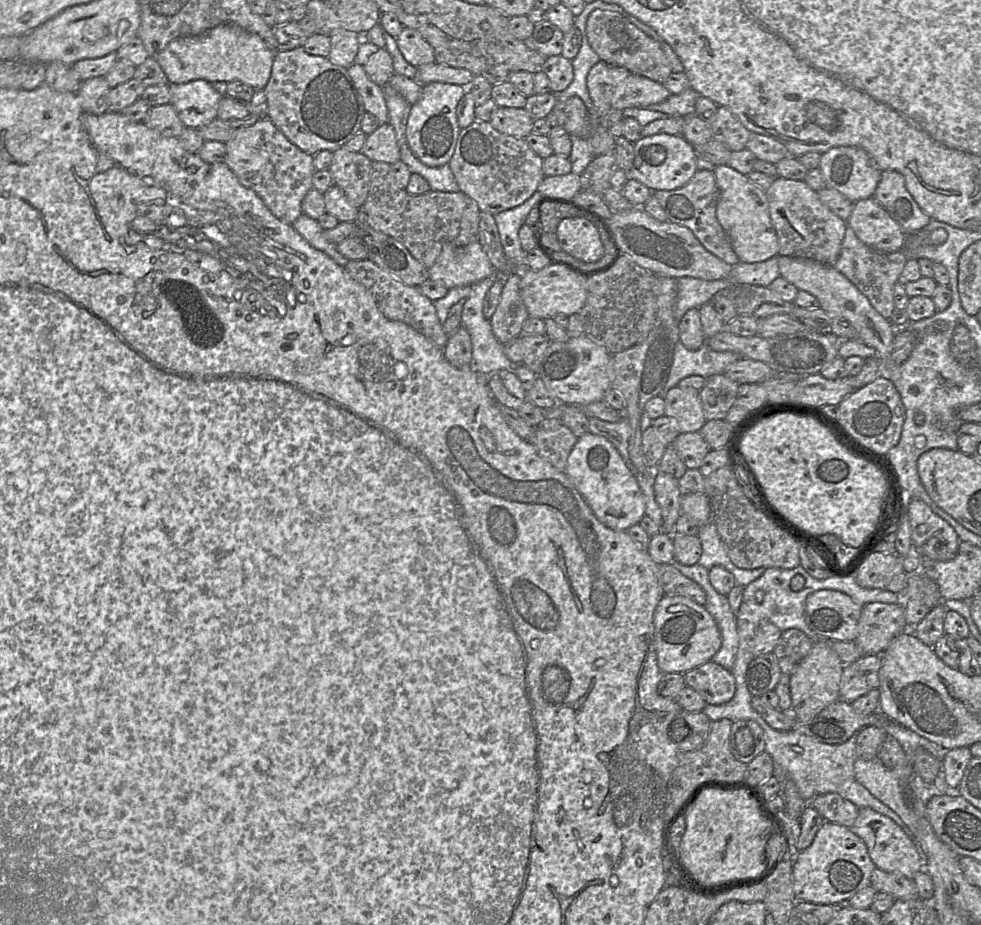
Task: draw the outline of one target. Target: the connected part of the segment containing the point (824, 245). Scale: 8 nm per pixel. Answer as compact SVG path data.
M775 177L765 194L769 215L778 237L778 256L808 258L834 265L840 255L847 222L820 201L818 192L804 181Z

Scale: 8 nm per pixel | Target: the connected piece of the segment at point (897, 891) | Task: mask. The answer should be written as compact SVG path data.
M875 868L870 876L870 885L876 892L884 892L895 899L919 898L917 886L912 879L899 873L890 873Z

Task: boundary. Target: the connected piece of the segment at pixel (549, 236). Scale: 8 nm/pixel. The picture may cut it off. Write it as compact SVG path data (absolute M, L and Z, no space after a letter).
M545 202L539 207L542 243L553 251L562 251L557 239L557 226L565 218L585 218L584 213L570 205Z

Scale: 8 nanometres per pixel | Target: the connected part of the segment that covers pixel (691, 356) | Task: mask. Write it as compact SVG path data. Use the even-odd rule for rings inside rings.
M679 340L674 348L668 379L662 393L665 394L688 376L699 375L708 378L723 374L726 367L740 358L733 352L714 351L706 343L697 350L689 350Z

